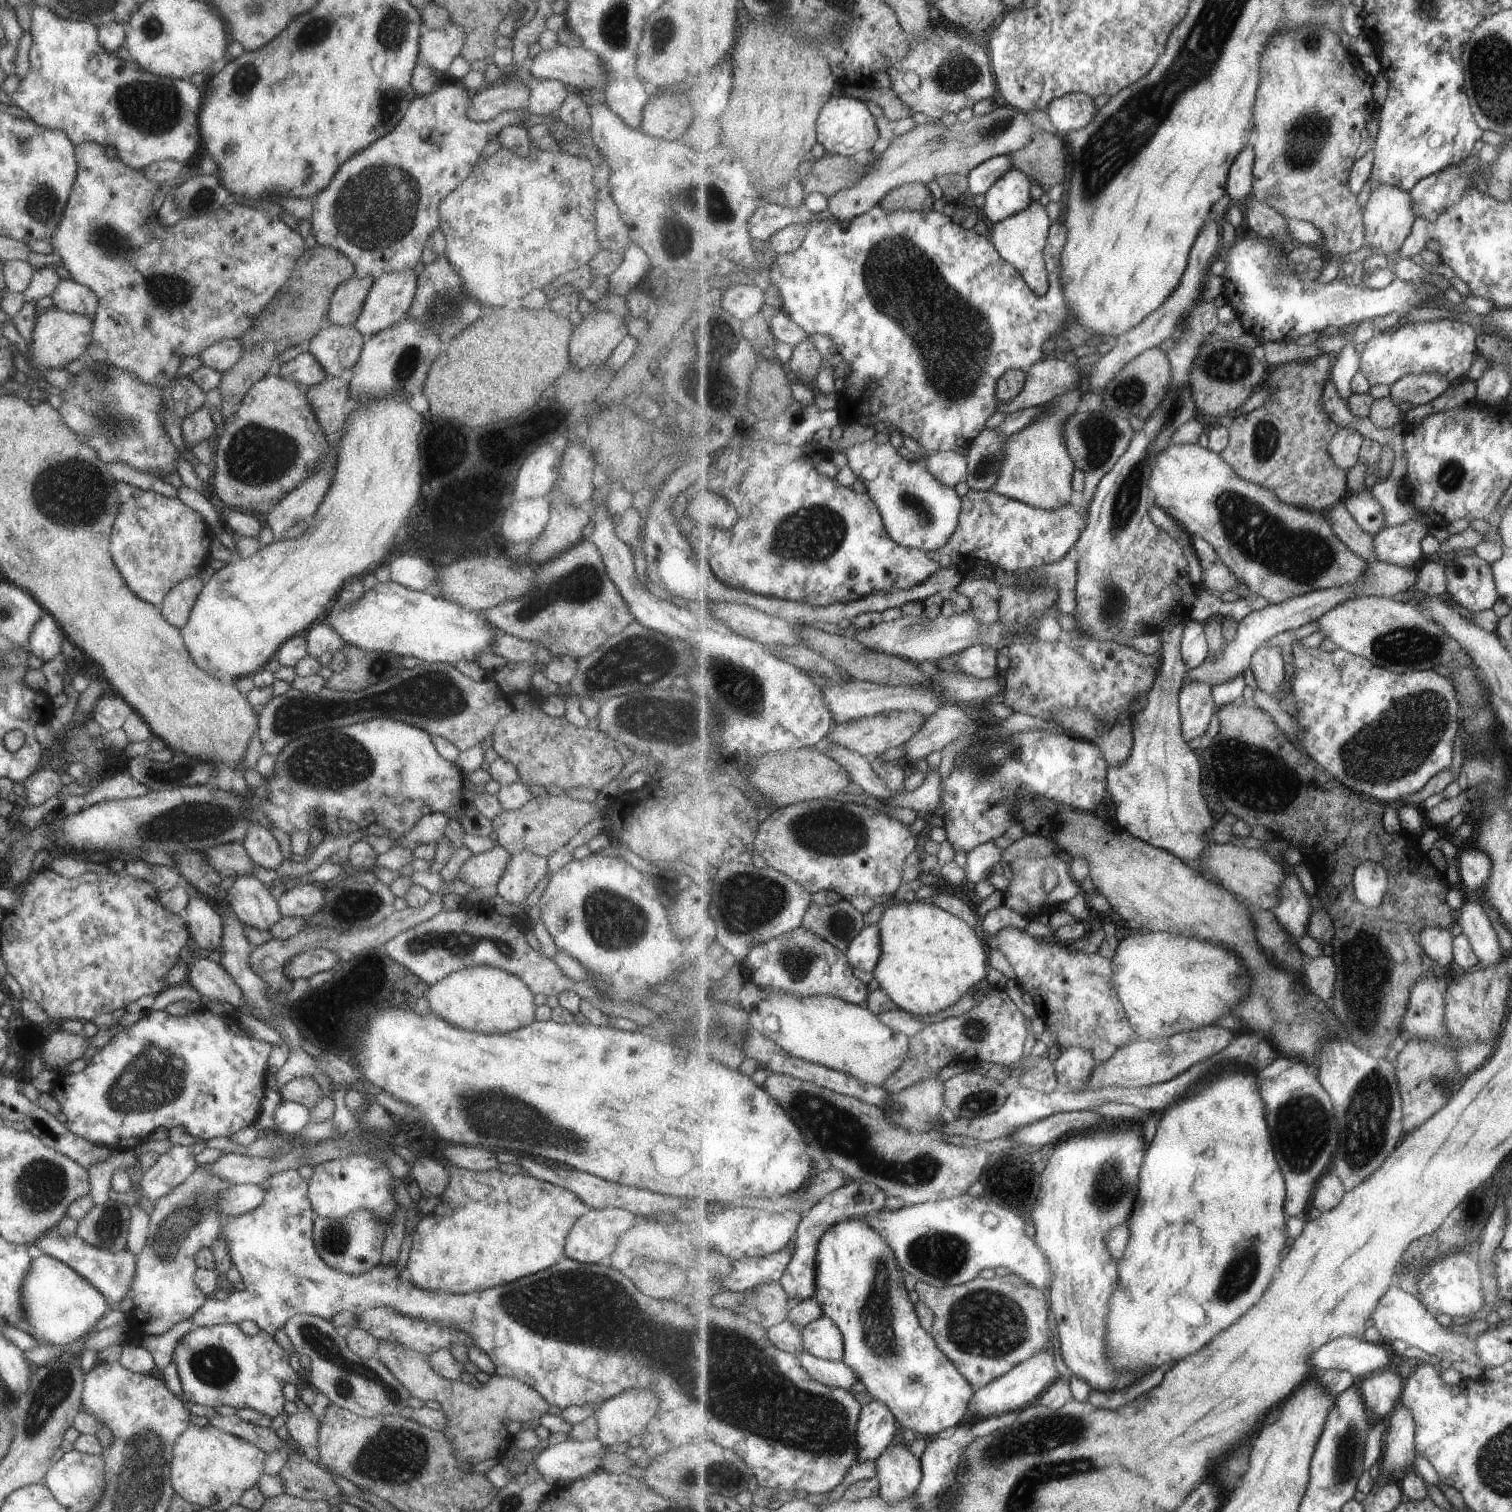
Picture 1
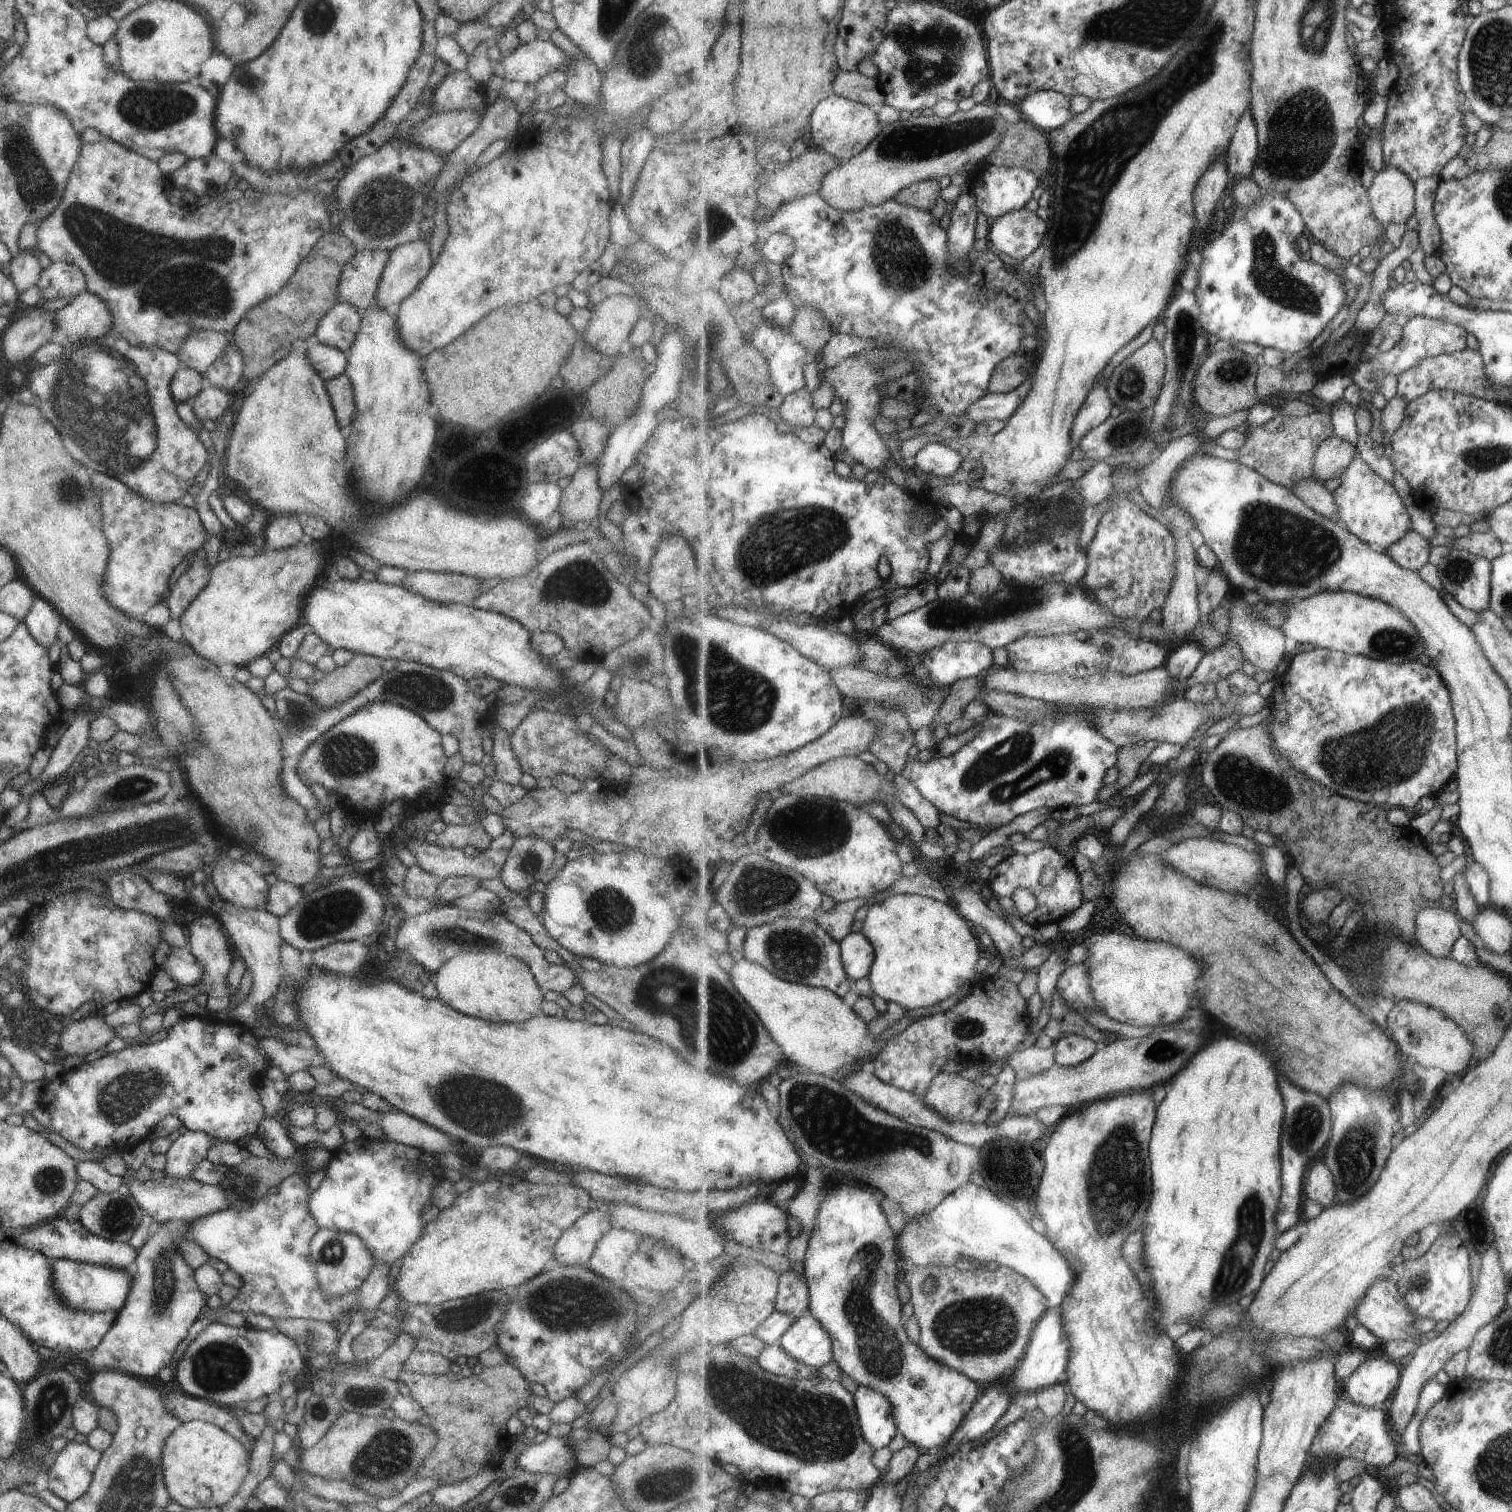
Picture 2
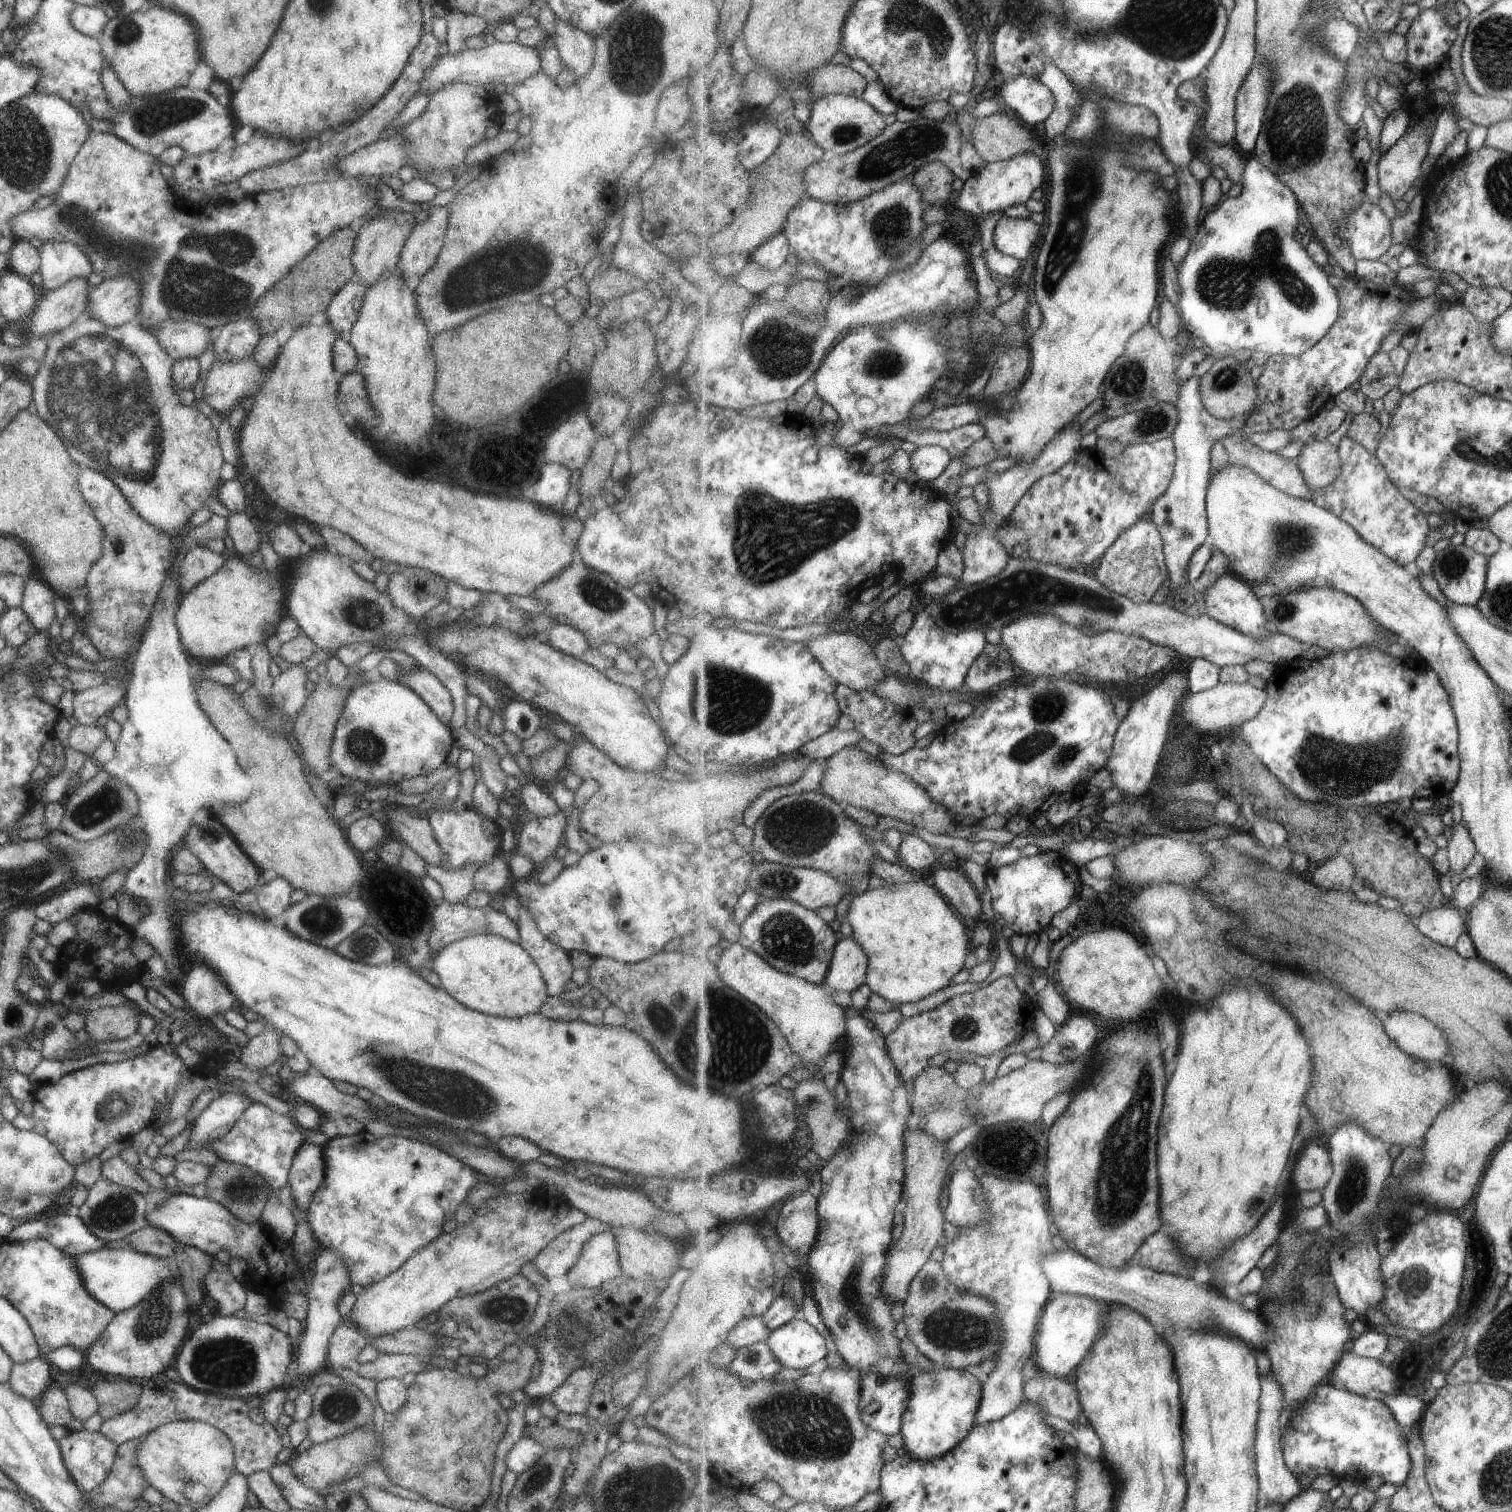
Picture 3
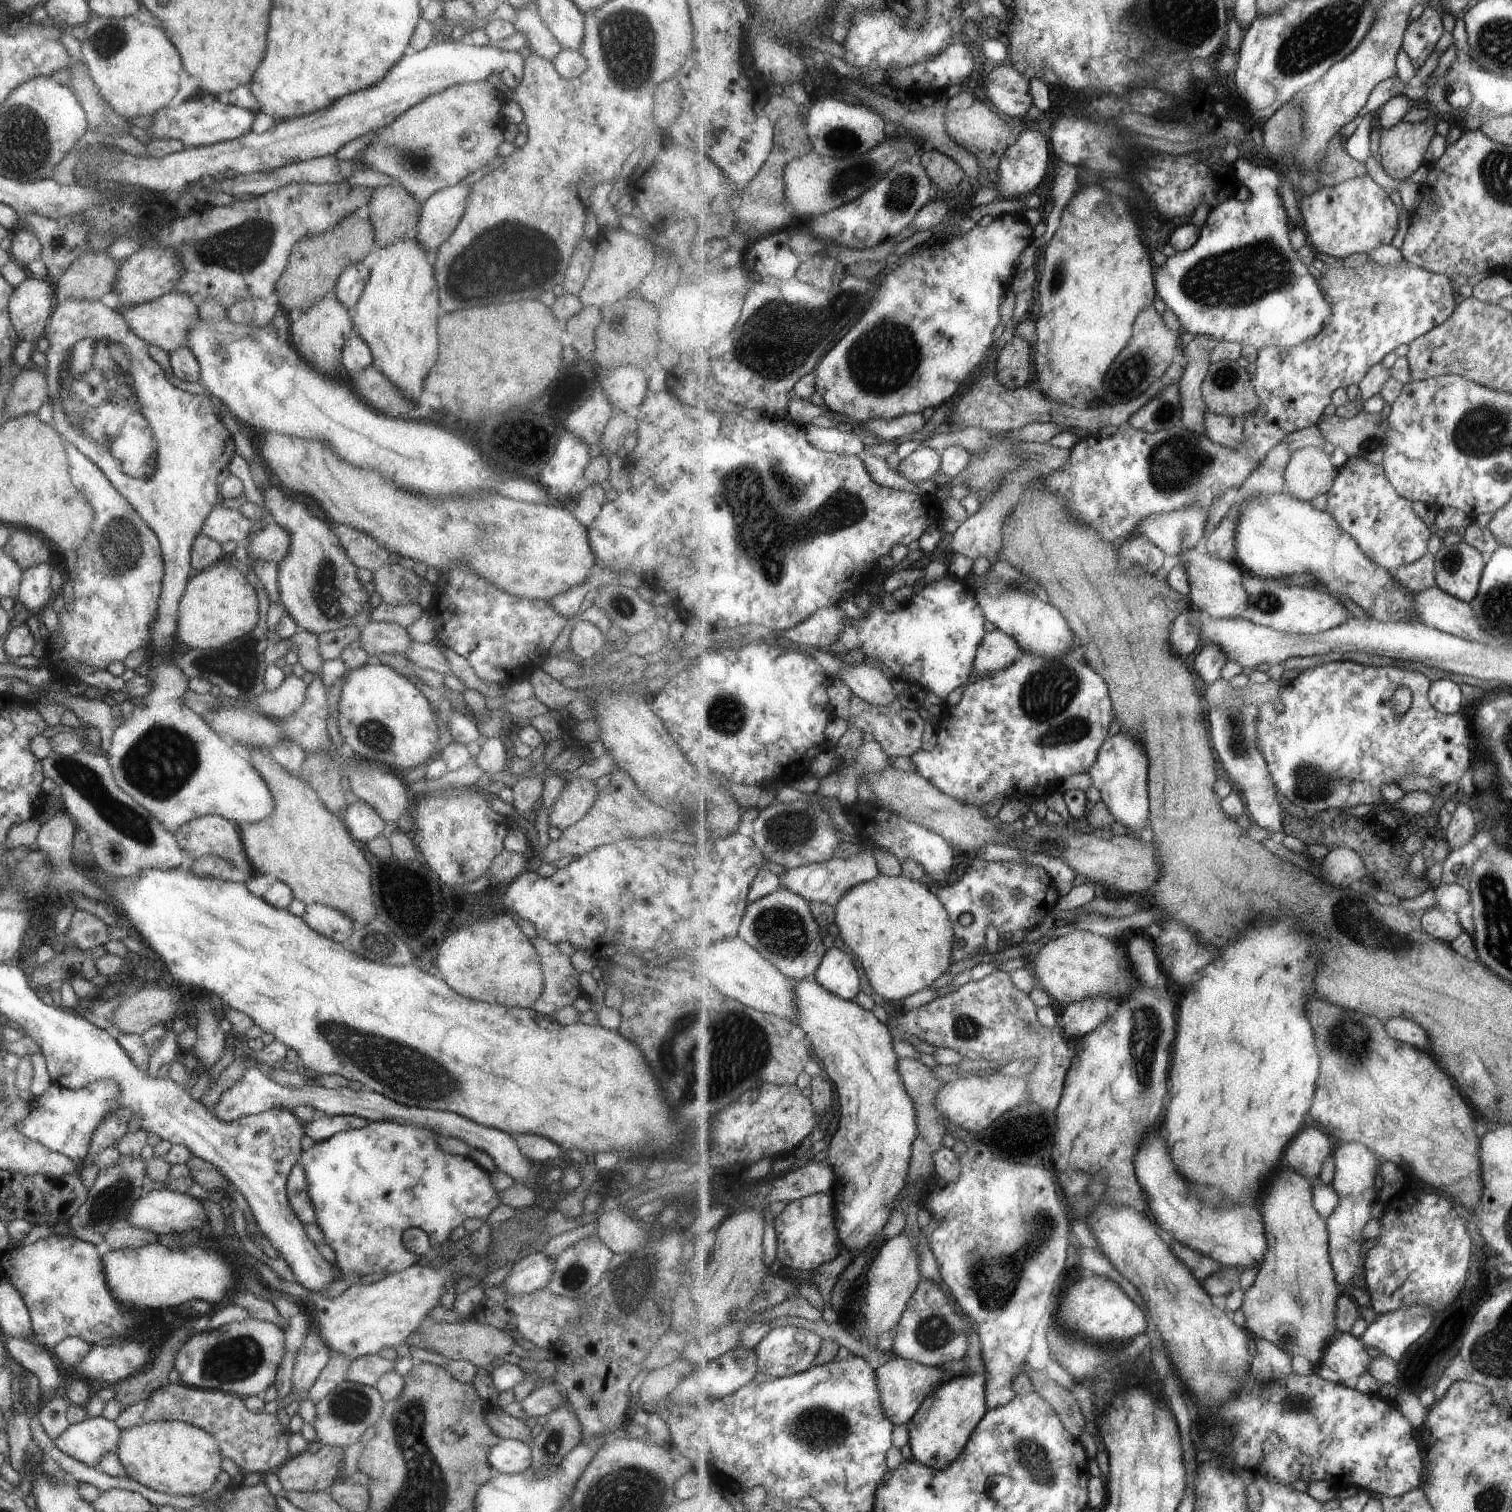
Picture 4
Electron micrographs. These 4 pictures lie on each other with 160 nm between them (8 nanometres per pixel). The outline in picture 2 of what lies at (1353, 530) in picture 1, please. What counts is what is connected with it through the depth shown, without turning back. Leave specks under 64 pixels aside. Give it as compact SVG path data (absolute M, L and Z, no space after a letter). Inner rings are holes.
M1302 480L1298 481L1291 490L1321 516L1339 522L1338 518L1335 518L1339 505L1337 504L1334 491L1325 487L1325 483L1317 480Z

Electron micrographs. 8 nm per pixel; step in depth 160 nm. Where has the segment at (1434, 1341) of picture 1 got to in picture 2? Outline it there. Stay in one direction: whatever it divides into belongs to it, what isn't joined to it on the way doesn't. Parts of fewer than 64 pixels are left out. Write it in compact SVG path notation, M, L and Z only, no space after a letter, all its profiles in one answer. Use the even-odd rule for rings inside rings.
M1379 1277L1357 1307L1356 1317L1361 1325L1365 1325L1373 1334L1377 1335L1380 1342L1408 1340L1419 1345L1423 1344L1424 1332L1417 1330L1417 1326L1415 1326L1415 1322L1419 1318L1403 1298L1395 1278Z

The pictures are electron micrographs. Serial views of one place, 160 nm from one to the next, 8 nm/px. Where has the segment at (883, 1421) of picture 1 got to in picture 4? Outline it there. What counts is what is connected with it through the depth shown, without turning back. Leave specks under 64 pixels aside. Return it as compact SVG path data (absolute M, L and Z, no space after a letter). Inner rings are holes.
M901 1357L887 1361L874 1371L877 1373L878 1387L881 1390L882 1408L895 1426L906 1425L923 1404L927 1403L926 1398L933 1394L941 1383L948 1380L939 1367L928 1367Z

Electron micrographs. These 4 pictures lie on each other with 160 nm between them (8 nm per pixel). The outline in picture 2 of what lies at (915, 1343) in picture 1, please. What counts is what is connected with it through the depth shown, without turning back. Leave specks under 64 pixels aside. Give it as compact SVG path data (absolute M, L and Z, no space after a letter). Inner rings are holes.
M836 1175L839 1179L837 1186L828 1190L826 1199L821 1203L803 1262L810 1290L811 1313L830 1332L834 1347L833 1363L858 1386L872 1388L890 1400L898 1431L909 1444L919 1447L917 1450L946 1445L977 1402L978 1385L963 1373L933 1360L918 1342L909 1338L895 1284L901 1271L899 1235L889 1226L881 1202L863 1188L866 1185L873 1187L870 1181L863 1181L856 1175Z

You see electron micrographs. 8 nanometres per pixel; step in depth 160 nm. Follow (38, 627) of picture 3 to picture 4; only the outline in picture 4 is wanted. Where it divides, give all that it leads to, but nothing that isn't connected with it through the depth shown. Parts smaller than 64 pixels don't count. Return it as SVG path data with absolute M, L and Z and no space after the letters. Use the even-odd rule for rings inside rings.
M49 562L39 563L32 567L26 566L20 574L16 597L29 615L39 615L41 610L52 602L53 594L49 587L50 569Z

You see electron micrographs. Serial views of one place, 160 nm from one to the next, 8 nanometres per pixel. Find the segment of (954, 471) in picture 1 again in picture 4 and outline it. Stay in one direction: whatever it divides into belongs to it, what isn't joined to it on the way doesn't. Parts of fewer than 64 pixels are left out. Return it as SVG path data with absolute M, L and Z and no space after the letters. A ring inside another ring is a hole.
M919 447L911 456L901 460L898 471L917 483L933 479L942 470L942 454L929 447Z

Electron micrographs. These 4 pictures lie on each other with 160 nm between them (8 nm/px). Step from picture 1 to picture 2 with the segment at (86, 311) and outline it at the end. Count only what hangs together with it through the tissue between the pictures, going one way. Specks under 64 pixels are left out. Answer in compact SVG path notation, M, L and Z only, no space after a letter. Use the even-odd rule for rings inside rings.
M51 261L45 269L41 269L35 285L44 302L61 296L71 300L86 290L83 273L65 261Z

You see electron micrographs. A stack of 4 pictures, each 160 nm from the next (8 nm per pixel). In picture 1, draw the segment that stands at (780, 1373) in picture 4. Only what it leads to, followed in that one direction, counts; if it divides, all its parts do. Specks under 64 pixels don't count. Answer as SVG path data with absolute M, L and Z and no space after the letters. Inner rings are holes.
M827 1315L804 1326L804 1343L806 1352L822 1359L843 1361L845 1341L839 1325Z

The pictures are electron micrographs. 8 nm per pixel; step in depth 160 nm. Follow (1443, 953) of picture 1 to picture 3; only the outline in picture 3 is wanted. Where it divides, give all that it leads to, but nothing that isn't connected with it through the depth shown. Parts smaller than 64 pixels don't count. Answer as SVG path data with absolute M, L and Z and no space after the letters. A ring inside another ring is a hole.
M1453 904L1427 911L1416 919L1416 923L1425 936L1452 949L1466 934L1465 918Z

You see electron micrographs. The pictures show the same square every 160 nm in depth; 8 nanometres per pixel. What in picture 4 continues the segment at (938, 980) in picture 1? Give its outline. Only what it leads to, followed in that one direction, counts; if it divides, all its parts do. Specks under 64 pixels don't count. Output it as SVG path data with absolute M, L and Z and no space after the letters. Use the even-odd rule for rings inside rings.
M878 874L869 882L847 891L836 908L838 943L848 947L859 958L872 991L887 1001L903 1000L915 992L935 984L956 962L956 932L943 901L932 891L931 883L923 883L903 874L890 877Z

